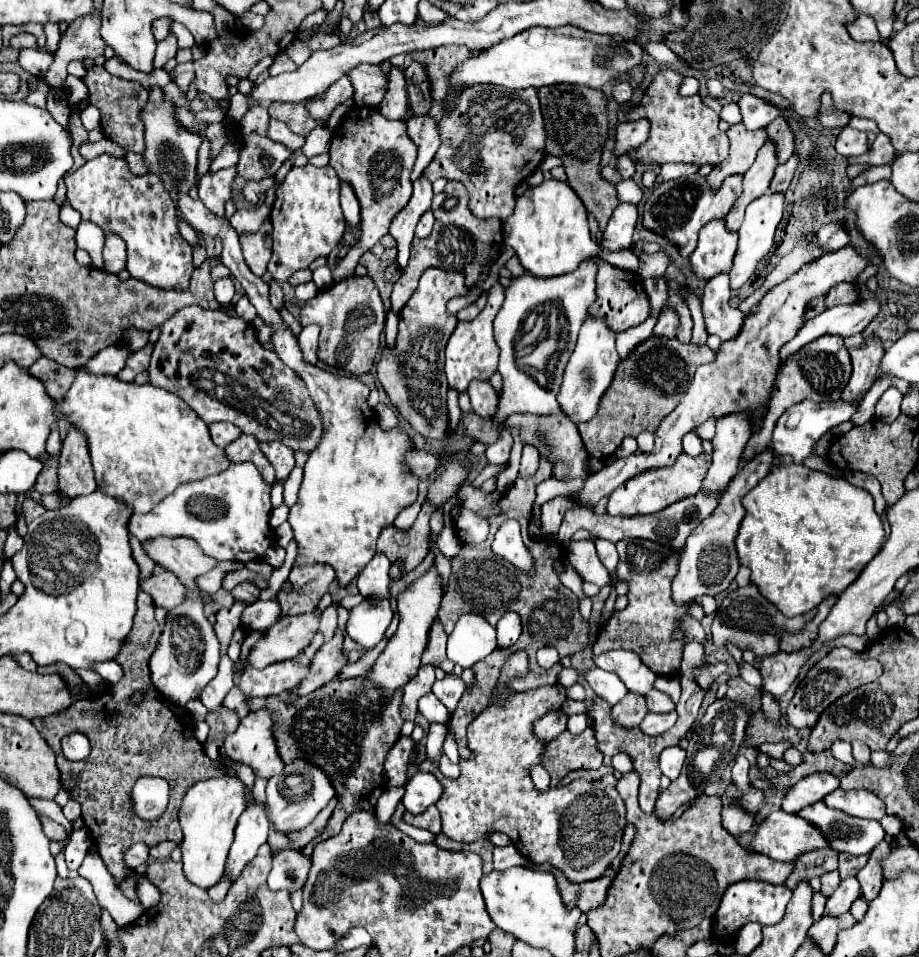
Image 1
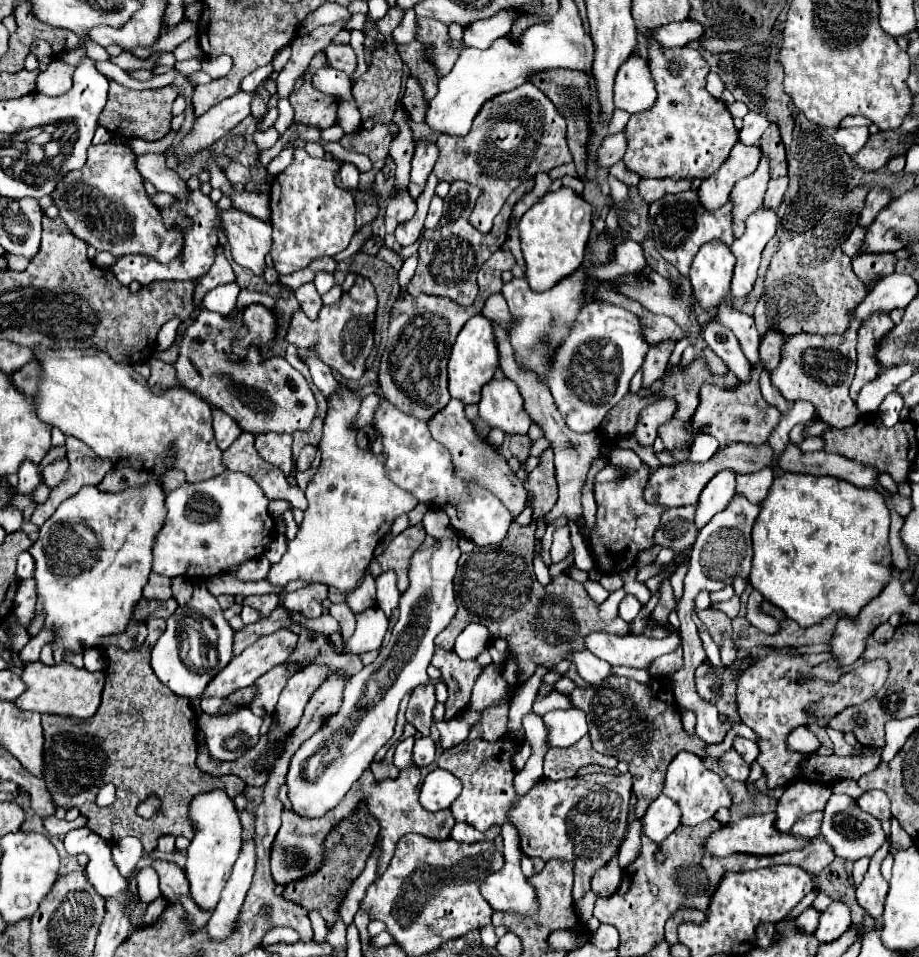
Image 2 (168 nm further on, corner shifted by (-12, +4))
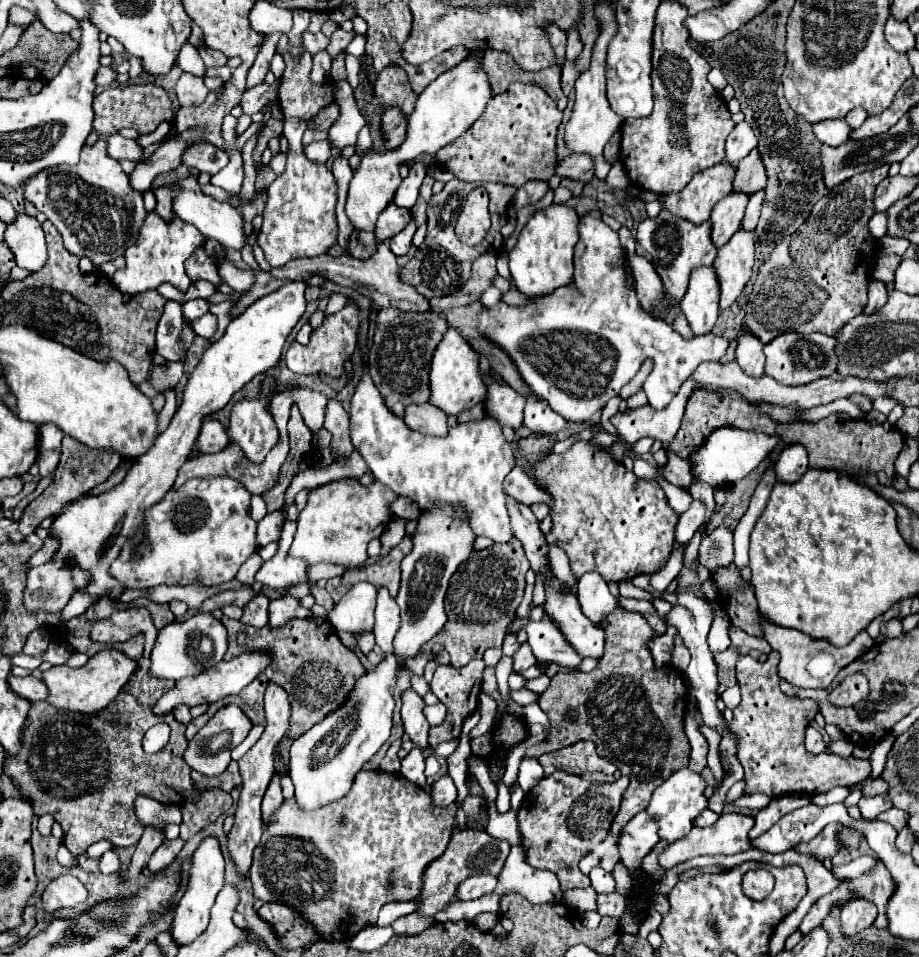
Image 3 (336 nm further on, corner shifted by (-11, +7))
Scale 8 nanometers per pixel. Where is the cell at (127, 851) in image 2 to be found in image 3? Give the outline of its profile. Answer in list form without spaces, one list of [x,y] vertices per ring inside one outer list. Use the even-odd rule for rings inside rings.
[[[112,848],[112,850],[108,850],[102,858],[100,858],[100,872],[102,874],[114,874],[114,872],[118,872],[120,870],[120,856],[118,856],[118,852],[116,852],[116,848]]]

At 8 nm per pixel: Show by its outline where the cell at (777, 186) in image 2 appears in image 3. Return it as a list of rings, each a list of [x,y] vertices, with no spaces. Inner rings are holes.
[[[764,190],[750,196],[750,202],[748,202],[748,206],[746,206],[746,214],[744,214],[742,228],[746,228],[746,230],[756,228],[756,224],[758,224],[758,220],[760,220],[762,204],[764,204]]]

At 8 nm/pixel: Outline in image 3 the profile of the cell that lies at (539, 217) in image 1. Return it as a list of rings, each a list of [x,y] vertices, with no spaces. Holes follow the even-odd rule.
[[[550,204],[544,210],[536,210],[526,226],[520,230],[516,246],[508,252],[510,274],[516,288],[526,296],[544,296],[560,286],[566,286],[574,274],[574,246],[578,240],[580,216],[566,204]]]

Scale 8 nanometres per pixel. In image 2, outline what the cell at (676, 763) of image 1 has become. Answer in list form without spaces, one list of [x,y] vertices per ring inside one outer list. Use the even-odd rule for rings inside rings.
[[[689,753],[677,755],[677,759],[673,759],[673,763],[669,765],[663,795],[667,795],[669,799],[673,799],[679,805],[681,825],[687,825],[687,827],[695,827],[695,825],[711,819],[715,815],[715,811],[721,807],[731,807],[731,795],[729,795],[727,787],[723,785],[721,777],[715,771],[709,771],[701,759],[697,759],[695,755],[689,755]]]

